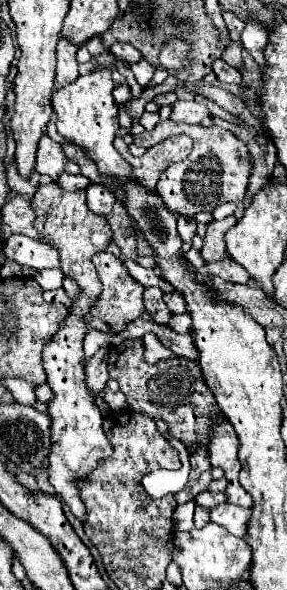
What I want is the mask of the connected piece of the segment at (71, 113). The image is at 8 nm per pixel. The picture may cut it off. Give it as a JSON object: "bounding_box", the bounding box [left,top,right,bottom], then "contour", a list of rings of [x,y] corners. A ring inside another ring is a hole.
{"bounding_box":[51,67,131,179],"contour":[[[95,67],[89,75],[79,75],[77,81],[55,89],[51,97],[53,111],[57,115],[57,131],[71,143],[83,147],[87,155],[97,163],[103,175],[115,175],[119,179],[127,179],[131,175],[131,167],[127,161],[115,151],[113,139],[119,131],[119,105],[115,103],[111,91],[115,83],[111,79],[111,69]]]}

